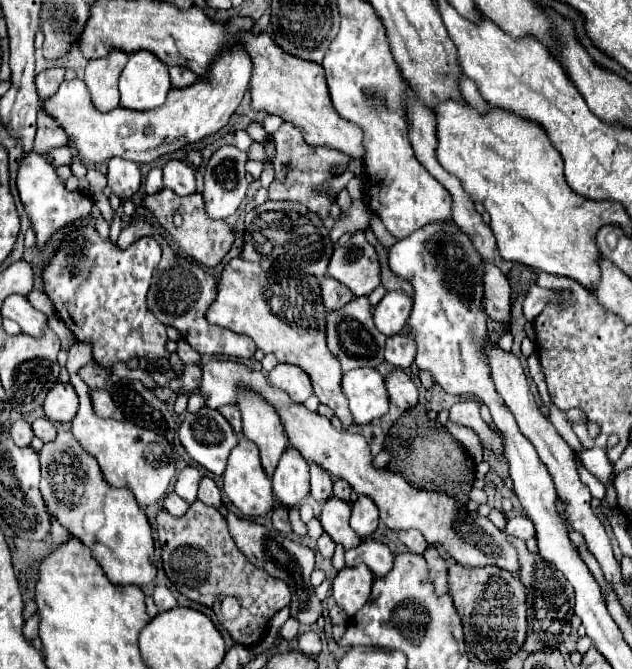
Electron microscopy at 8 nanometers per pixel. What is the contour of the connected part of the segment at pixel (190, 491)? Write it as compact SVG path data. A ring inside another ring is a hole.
M185 466L183 470L179 470L177 474L177 482L175 482L175 494L179 494L183 500L187 500L189 504L193 504L197 500L197 488L199 488L199 470L193 466Z

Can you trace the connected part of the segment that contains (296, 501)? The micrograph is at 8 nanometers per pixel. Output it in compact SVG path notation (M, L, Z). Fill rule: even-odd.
M287 448L271 478L273 492L285 506L299 506L309 496L309 464L299 450Z

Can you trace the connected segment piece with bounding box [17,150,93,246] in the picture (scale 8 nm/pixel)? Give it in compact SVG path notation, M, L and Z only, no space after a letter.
M29 152L21 158L19 164L19 174L17 174L17 190L21 196L21 202L29 214L29 220L33 224L33 230L37 234L37 244L43 246L59 228L85 218L91 214L93 202L87 194L79 192L79 190L67 190L65 188L65 180L61 180L55 174L55 168L51 166L51 162L37 152Z

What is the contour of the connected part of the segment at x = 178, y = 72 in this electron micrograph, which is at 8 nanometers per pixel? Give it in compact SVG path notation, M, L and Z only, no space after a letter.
M171 66L171 68L169 68L169 74L171 74L173 88L185 88L185 86L191 86L193 82L197 82L195 74L193 74L191 70L181 68L181 66Z

